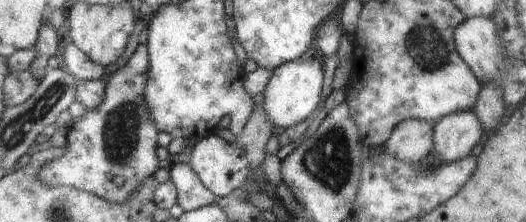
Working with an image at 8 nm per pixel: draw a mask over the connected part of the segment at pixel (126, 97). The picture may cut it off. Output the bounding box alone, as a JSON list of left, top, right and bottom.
[39,45,160,203]

